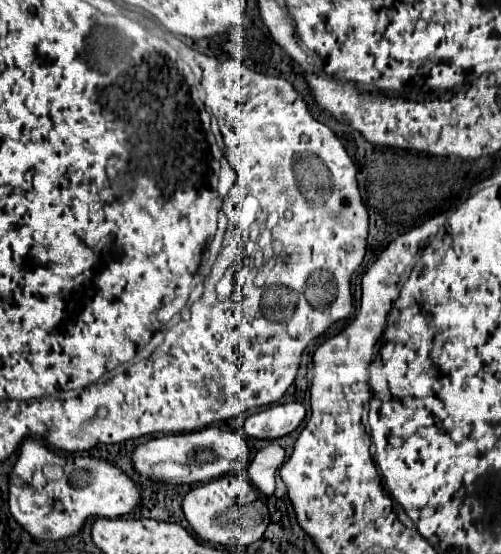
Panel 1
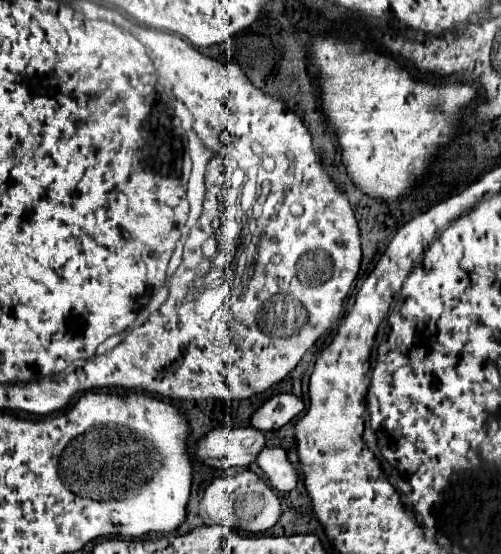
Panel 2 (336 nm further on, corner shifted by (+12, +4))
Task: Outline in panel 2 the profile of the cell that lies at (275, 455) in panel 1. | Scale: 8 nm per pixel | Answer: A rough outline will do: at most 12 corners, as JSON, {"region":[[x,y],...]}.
{"region":[[264,448],[258,466],[280,492],[298,486],[284,448]]}

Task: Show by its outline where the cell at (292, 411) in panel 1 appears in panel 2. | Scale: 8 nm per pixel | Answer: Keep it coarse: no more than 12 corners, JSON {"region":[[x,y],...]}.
{"region":[[294,394],[272,396],[252,416],[252,426],[278,430],[304,410]]}

